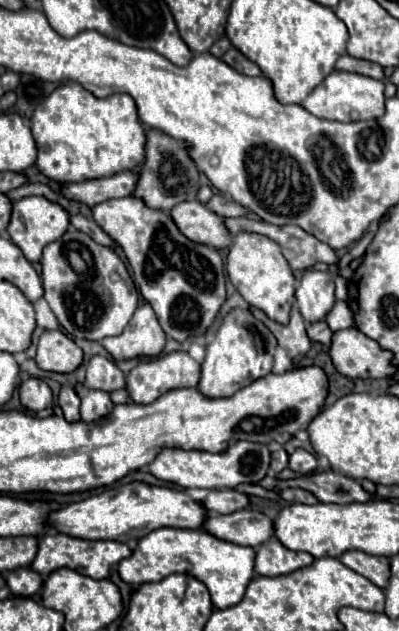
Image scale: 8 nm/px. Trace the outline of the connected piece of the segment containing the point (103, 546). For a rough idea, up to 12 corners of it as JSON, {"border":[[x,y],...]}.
{"border":[[44,534],[32,570],[70,568],[94,580],[130,556],[116,540]]}

